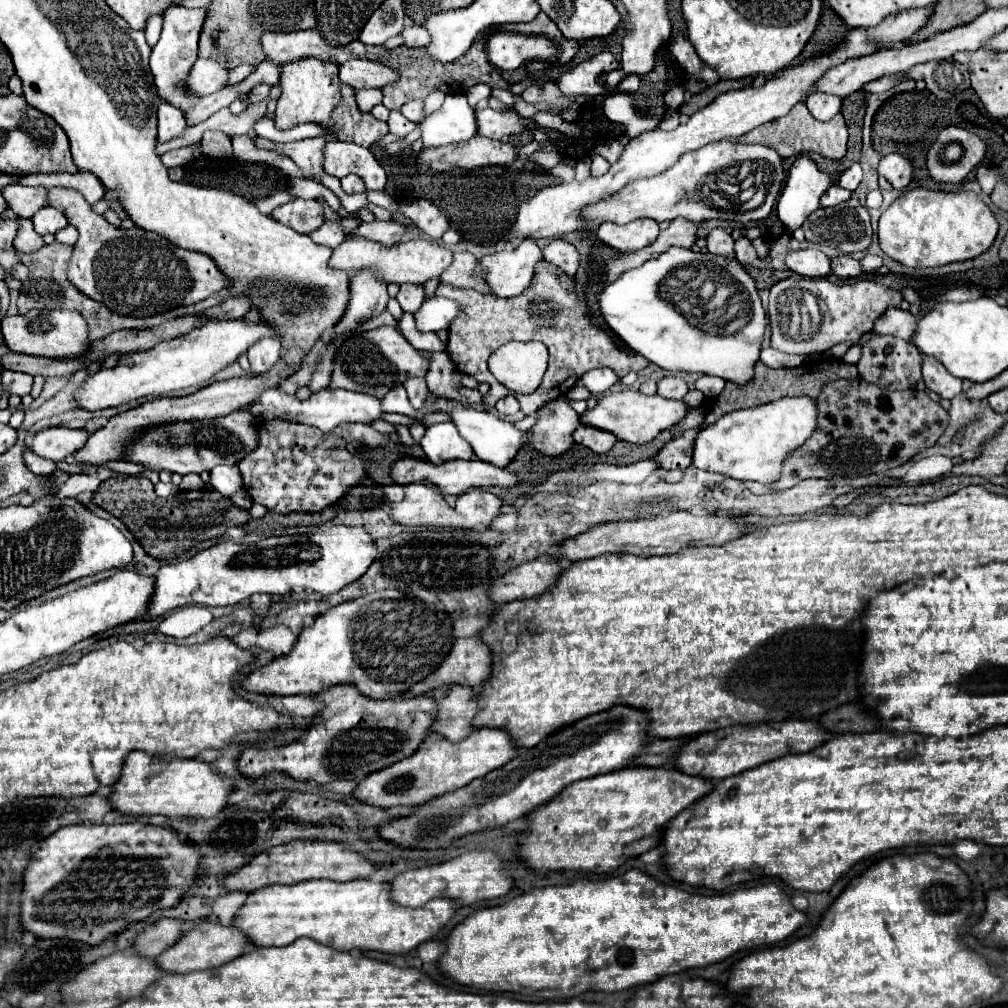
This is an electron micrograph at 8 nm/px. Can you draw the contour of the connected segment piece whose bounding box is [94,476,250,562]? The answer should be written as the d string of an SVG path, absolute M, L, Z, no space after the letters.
M140 476L108 478L94 492L94 502L104 510L120 518L140 546L156 560L176 560L198 542L220 538L232 526L242 526L250 520L250 514L220 496L216 490L180 490L174 496L160 498L154 492L154 484Z

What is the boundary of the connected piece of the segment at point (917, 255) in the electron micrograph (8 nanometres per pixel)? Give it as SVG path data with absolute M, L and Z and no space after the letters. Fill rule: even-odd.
M914 188L902 192L880 216L880 248L908 268L934 268L972 260L984 254L996 234L998 220L976 192L936 192Z

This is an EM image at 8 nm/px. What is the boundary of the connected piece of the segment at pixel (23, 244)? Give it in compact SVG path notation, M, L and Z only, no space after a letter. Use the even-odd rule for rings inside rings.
M18 220L18 232L14 238L14 248L22 254L32 254L38 252L44 246L44 240L34 232L32 228L32 220Z

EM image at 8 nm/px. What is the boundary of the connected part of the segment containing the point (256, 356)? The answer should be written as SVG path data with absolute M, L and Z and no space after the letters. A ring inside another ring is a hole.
M264 338L260 342L256 342L250 350L248 350L248 360L250 360L250 368L254 374L264 374L268 372L282 354L282 344L280 338Z

